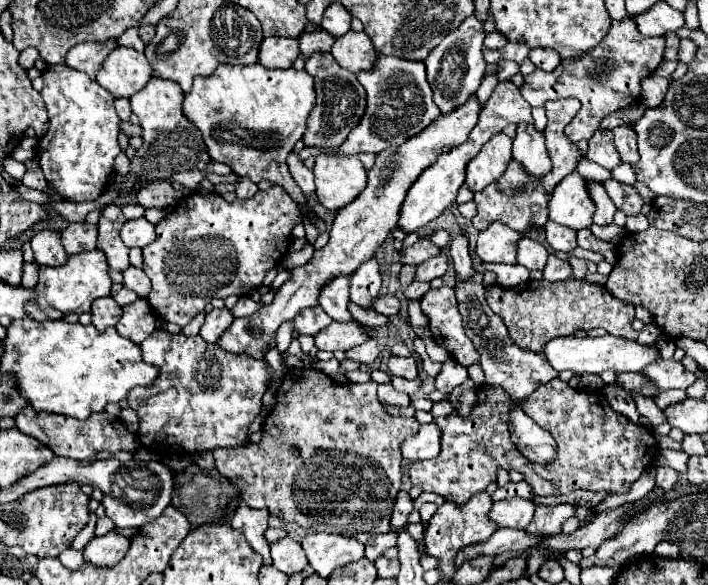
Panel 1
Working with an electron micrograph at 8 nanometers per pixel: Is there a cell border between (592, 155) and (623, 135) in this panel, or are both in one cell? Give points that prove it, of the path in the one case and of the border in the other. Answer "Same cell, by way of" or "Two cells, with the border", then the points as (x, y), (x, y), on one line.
Two cells, with the border (612, 130), (614, 135), (614, 146), (616, 147), (616, 150), (618, 151), (620, 158), (622, 159), (622, 163)

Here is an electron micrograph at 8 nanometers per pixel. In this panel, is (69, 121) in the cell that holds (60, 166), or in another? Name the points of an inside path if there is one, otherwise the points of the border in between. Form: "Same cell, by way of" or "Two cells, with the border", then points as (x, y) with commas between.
Same cell, by way of (71, 144)

